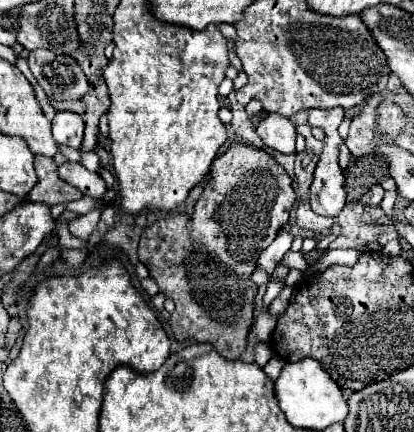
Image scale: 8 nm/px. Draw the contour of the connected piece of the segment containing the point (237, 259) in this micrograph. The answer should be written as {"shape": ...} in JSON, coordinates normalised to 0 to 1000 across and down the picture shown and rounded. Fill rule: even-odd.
{"shape":[[[563,331],[529,359],[510,387],[510,419],[490,438],[466,493],[403,498],[355,525],[336,558],[336,604],[355,613],[360,637],[379,650],[389,678],[423,697],[423,720],[408,734],[408,757],[428,789],[471,785],[510,794],[539,826],[577,831],[597,803],[597,775],[611,752],[611,697],[621,664],[606,655],[606,632],[626,586],[664,553],[674,530],[698,512],[713,475],[713,442],[688,391],[635,345]]]}

